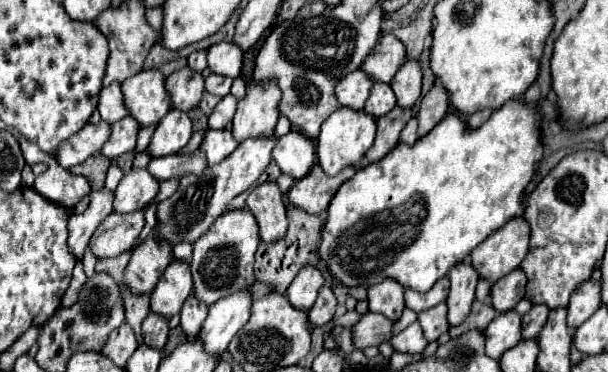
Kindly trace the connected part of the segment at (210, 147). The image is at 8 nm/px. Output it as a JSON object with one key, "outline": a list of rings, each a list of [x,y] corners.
{"outline":[[[208,128],[206,134],[204,134],[204,140],[200,144],[200,150],[206,156],[206,162],[212,166],[212,164],[222,162],[226,156],[230,156],[236,150],[236,146],[238,146],[238,142],[234,140],[230,130]]]}

